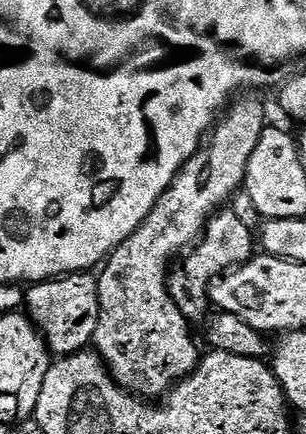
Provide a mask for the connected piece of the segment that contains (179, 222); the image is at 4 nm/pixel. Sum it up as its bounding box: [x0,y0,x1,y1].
[95,97,266,401]

